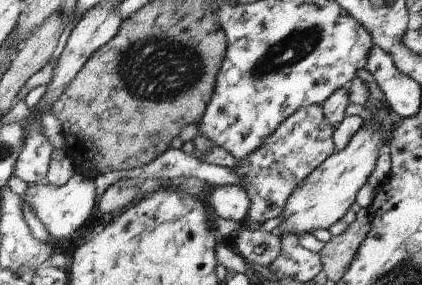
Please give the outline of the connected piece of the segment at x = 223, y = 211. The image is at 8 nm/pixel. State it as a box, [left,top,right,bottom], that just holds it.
[205,184,251,223]

